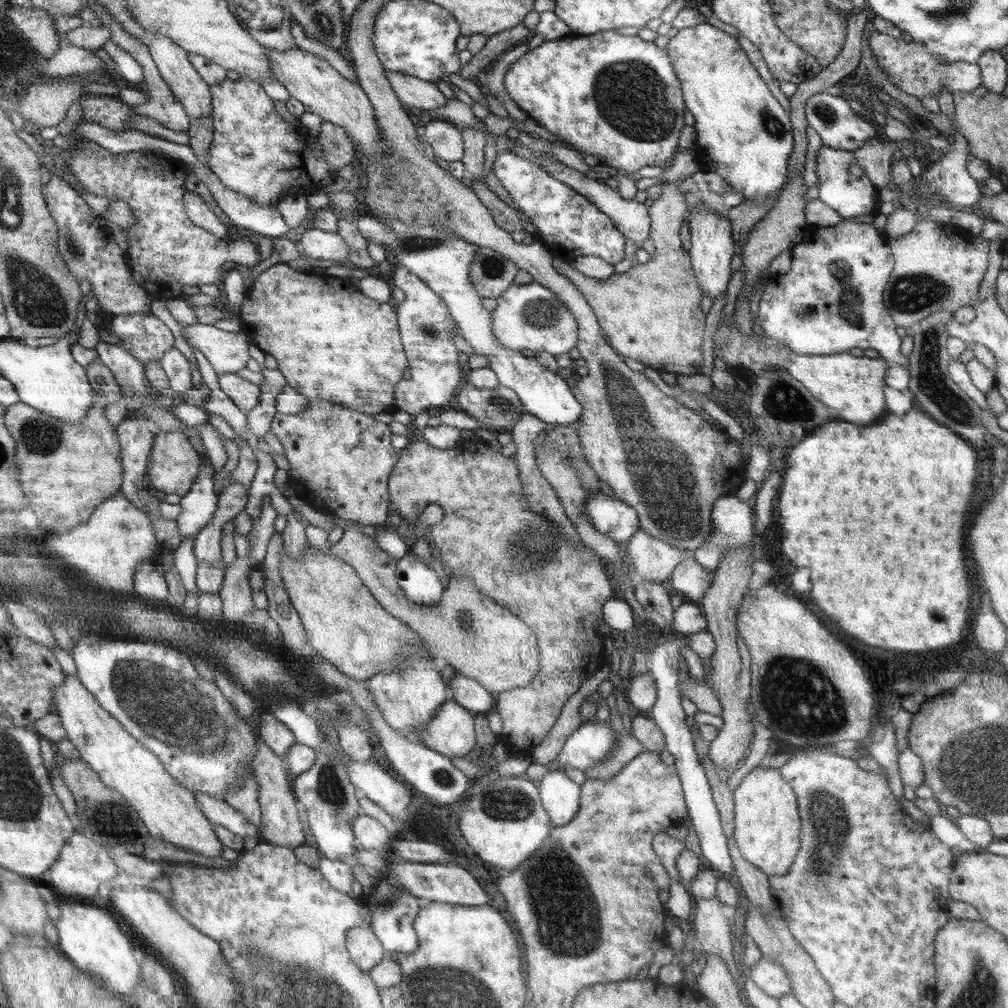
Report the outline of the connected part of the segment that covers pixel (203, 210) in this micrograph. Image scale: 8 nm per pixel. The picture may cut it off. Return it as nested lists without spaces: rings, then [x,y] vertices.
[[[188,191],[185,195],[185,204],[194,225],[208,229],[208,232],[214,234],[218,240],[222,240],[226,236],[228,226],[222,224],[202,196],[193,191]]]

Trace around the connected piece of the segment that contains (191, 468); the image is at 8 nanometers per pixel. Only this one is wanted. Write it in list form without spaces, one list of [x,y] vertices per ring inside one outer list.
[[[157,429],[149,461],[147,473],[151,480],[150,486],[154,486],[156,490],[168,496],[183,497],[191,490],[192,483],[195,482],[196,475],[199,473],[200,454],[194,450],[192,443],[183,432],[165,432]]]

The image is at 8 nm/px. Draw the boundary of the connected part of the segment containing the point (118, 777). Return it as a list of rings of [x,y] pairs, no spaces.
[[[66,675],[64,682],[53,688],[52,694],[55,714],[60,717],[67,739],[78,749],[80,758],[91,765],[109,787],[116,789],[128,801],[128,804],[136,809],[152,838],[172,842],[179,848],[200,853],[204,857],[222,858],[220,853],[223,845],[218,842],[218,838],[212,830],[213,822],[204,816],[199,801],[195,799],[195,792],[181,785],[167,771],[163,761],[156,756],[156,753],[137,741],[136,737],[133,737],[123,727],[123,724],[116,720],[116,717],[111,716],[99,703],[96,696],[84,686],[79,677]]]

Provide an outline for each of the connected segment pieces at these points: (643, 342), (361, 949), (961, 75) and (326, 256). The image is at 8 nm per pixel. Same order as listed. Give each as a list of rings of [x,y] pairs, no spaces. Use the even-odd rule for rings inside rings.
[[[662,182],[660,198],[653,200],[648,207],[651,218],[650,239],[655,243],[655,253],[643,265],[633,265],[632,270],[614,273],[605,279],[593,279],[584,276],[579,269],[560,257],[553,257],[553,267],[571,280],[582,295],[591,303],[595,312],[599,312],[599,321],[611,344],[625,358],[634,358],[645,367],[673,373],[674,375],[692,376],[701,373],[702,340],[706,326],[706,313],[701,307],[703,290],[698,284],[691,256],[682,249],[680,230],[689,216],[689,208],[684,195],[674,183]]]
[[[350,927],[347,930],[347,948],[355,963],[364,971],[374,968],[382,960],[384,949],[371,927]]]
[[[868,27],[866,36],[870,50],[876,58],[878,66],[887,74],[888,80],[906,94],[910,94],[919,100],[924,97],[938,97],[942,89],[948,93],[972,92],[982,86],[983,78],[977,63],[969,63],[963,60],[947,63],[939,56],[933,55],[923,44],[917,42],[905,42],[902,38],[895,38],[888,34],[880,33]]]
[[[312,228],[302,234],[298,246],[301,252],[318,261],[343,262],[345,260],[344,262],[349,264],[348,258],[352,248],[339,234]]]

